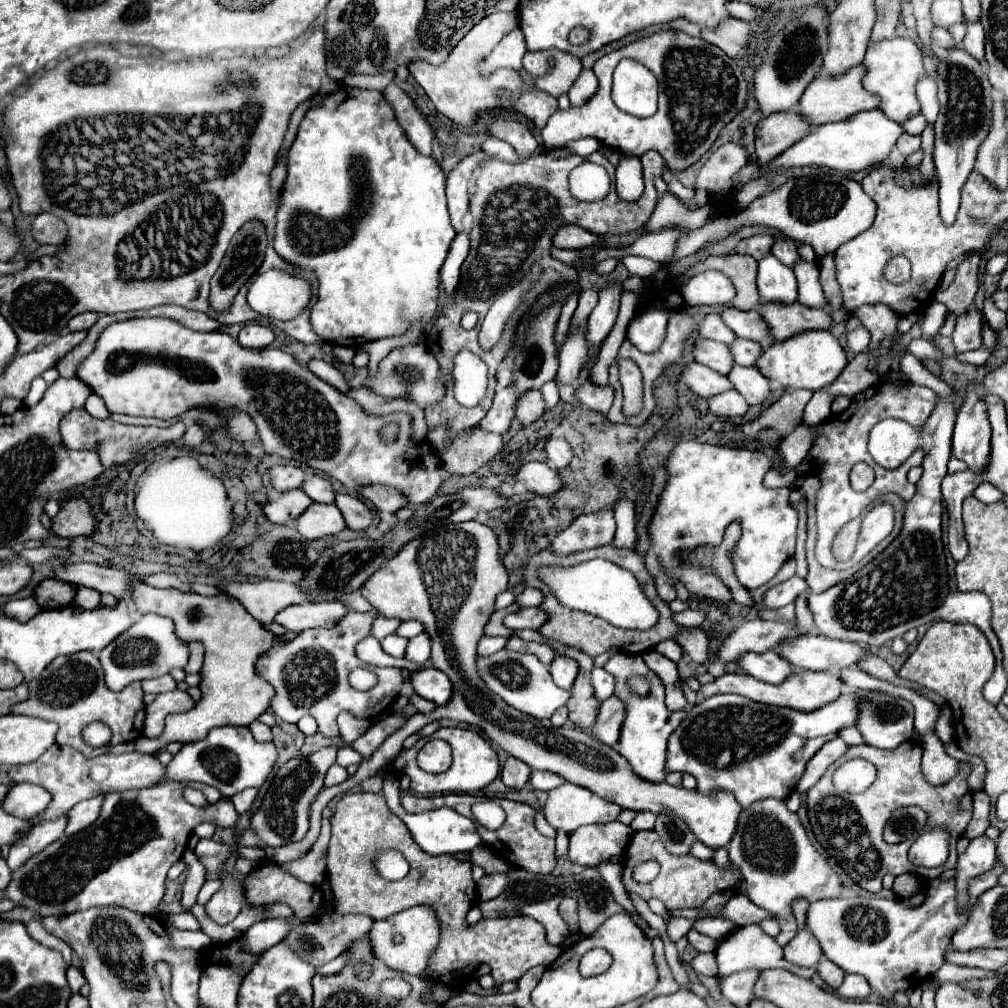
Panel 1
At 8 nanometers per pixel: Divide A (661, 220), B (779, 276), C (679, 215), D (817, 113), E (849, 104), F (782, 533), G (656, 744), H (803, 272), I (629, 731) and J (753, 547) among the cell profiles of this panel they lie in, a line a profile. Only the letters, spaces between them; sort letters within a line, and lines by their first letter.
A C
B
D E
F J
G I
H

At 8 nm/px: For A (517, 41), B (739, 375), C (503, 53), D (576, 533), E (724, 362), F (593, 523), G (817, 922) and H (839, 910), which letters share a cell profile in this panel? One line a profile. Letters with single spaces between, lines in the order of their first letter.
A C
B
D F
E
G H

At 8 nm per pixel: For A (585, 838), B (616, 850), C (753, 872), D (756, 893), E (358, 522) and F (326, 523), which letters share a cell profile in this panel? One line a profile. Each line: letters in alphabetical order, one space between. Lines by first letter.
A B
C D
E
F

